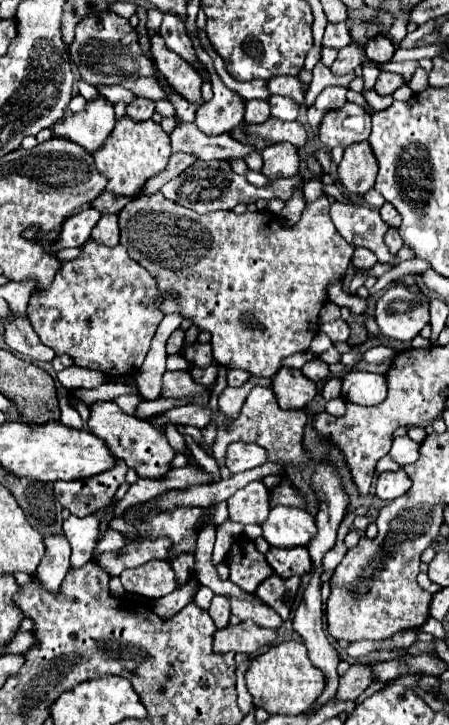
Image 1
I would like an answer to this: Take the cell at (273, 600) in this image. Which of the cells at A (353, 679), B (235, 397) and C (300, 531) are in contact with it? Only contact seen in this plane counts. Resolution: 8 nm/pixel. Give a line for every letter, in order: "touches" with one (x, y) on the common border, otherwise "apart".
A: apart
B: apart
C: apart

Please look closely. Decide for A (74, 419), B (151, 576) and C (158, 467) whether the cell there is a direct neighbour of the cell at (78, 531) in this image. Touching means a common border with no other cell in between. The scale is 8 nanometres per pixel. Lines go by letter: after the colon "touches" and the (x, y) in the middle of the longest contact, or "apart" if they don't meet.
A: apart
B: apart
C: apart

